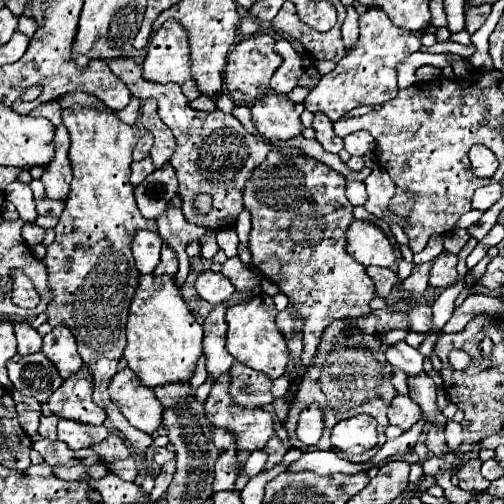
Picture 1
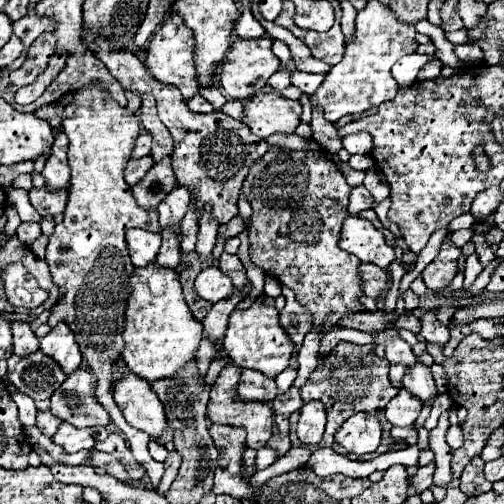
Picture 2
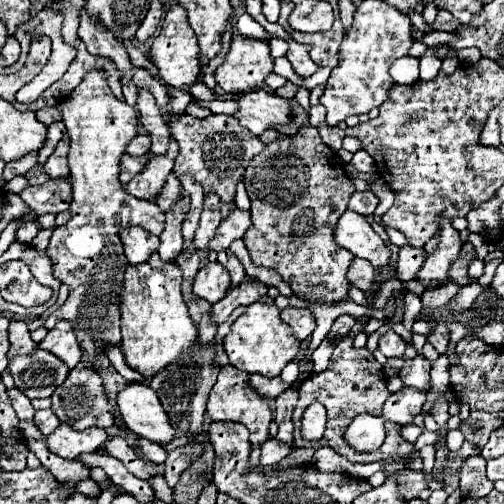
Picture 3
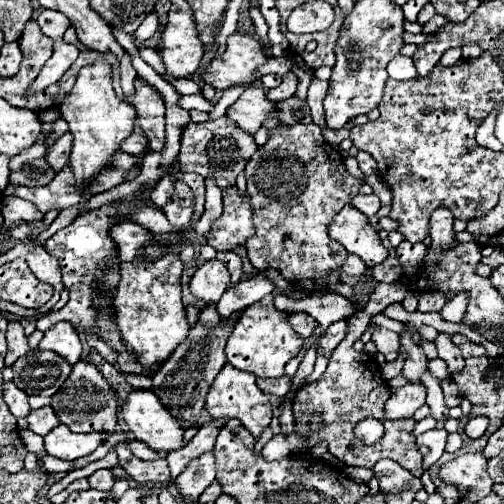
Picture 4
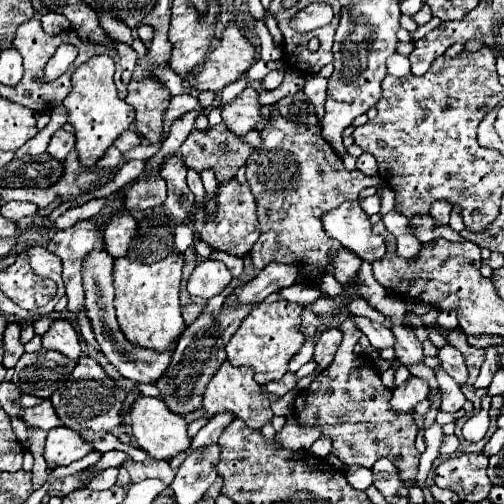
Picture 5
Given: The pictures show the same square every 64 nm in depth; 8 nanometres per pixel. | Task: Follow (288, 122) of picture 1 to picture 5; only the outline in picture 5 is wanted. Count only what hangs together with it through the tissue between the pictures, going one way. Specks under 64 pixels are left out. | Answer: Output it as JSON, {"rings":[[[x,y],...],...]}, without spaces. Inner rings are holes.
{"rings":[[[244,88],[244,92],[230,104],[222,108],[222,122],[238,136],[248,134],[262,120],[262,104],[258,102],[258,92],[254,88]]]}

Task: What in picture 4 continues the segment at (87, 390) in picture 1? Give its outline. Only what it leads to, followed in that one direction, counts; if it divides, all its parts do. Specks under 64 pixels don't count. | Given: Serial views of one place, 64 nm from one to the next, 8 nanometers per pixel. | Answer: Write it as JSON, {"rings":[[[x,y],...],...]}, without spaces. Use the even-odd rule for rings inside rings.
{"rings":[[[80,360],[72,366],[72,374],[60,386],[60,392],[52,396],[52,408],[60,422],[64,422],[72,432],[112,432],[118,422],[118,402],[114,390],[102,378],[102,374],[90,364]]]}

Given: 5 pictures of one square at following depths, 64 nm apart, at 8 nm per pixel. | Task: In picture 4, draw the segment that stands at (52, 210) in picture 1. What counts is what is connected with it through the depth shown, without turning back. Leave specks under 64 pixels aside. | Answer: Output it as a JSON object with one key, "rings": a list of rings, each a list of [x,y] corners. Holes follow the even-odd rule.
{"rings":[[[66,166],[60,174],[56,174],[50,184],[36,186],[36,188],[20,186],[14,194],[18,198],[32,202],[40,212],[64,210],[82,202],[82,196],[76,190],[76,182],[74,182],[70,166]]]}

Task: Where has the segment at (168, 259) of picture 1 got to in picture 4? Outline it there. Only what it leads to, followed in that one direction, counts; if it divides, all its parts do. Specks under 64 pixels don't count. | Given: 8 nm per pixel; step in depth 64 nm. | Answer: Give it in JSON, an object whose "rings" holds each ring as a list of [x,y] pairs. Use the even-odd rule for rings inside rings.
{"rings":[[[172,174],[172,178],[174,178],[174,186],[176,186],[176,190],[174,190],[174,196],[170,198],[170,202],[168,202],[162,210],[164,210],[166,218],[168,218],[168,222],[176,228],[174,236],[178,236],[180,230],[184,230],[184,228],[188,226],[190,218],[192,218],[194,196],[192,196],[190,188],[188,188],[186,184],[182,184],[174,174]]]}

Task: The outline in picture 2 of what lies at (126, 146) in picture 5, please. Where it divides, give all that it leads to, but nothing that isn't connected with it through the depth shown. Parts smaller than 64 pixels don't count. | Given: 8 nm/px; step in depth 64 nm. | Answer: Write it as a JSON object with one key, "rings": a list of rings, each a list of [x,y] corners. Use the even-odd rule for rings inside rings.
{"rings":[[[148,132],[140,134],[136,144],[134,144],[134,150],[132,150],[132,158],[138,160],[142,156],[148,156],[150,154],[150,142],[152,142],[152,136],[148,136]]]}

